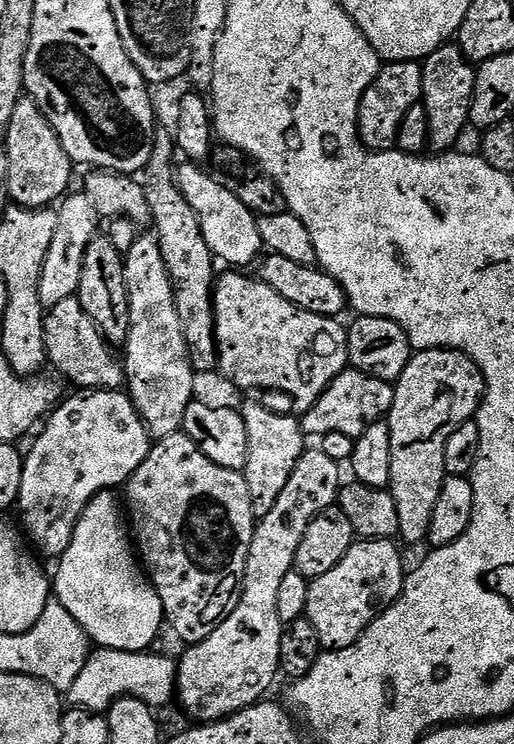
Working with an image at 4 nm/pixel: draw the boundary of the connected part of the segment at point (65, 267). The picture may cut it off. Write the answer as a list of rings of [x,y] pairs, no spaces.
[[[83,194],[72,195],[65,195],[59,201],[56,212],[58,230],[54,234],[54,242],[50,242],[50,254],[46,254],[46,262],[42,266],[42,282],[38,282],[38,294],[42,294],[42,302],[48,310],[58,306],[58,302],[62,302],[65,298],[79,293],[88,243],[96,239],[101,231],[102,217],[90,202],[90,198]]]

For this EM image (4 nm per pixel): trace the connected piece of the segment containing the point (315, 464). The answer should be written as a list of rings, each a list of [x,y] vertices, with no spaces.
[[[319,450],[304,451],[298,466],[294,466],[294,474],[290,474],[290,482],[286,482],[278,502],[274,502],[274,510],[270,510],[270,514],[259,517],[254,538],[250,542],[244,587],[234,614],[230,614],[230,618],[226,618],[226,622],[222,622],[218,630],[210,634],[210,638],[185,647],[184,657],[179,657],[178,660],[176,669],[178,704],[180,700],[181,706],[196,719],[193,721],[224,720],[235,712],[246,710],[251,704],[261,703],[267,697],[264,695],[280,672],[282,634],[286,627],[278,618],[278,589],[286,579],[286,574],[290,574],[295,569],[298,548],[302,546],[302,538],[305,537],[310,522],[314,522],[316,516],[328,511],[339,501],[342,487],[340,468],[341,465],[334,458],[326,458],[326,454],[322,454]]]

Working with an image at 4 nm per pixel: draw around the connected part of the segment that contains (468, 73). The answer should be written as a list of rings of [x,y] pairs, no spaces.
[[[449,42],[434,50],[422,62],[422,103],[426,118],[430,118],[428,142],[431,151],[444,154],[455,149],[463,134],[469,127],[468,115],[470,102],[474,98],[476,68],[472,61],[464,56],[459,43]]]

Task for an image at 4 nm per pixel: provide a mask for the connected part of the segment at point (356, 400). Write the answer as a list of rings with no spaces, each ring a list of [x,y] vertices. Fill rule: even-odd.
[[[349,366],[342,374],[338,374],[338,378],[334,378],[334,382],[330,382],[318,402],[314,402],[314,406],[310,406],[310,410],[303,413],[302,427],[305,437],[319,438],[335,432],[353,438],[360,436],[381,418],[387,417],[388,411],[392,409],[395,393],[396,389],[392,384],[370,378],[370,374],[362,374],[357,368]]]

